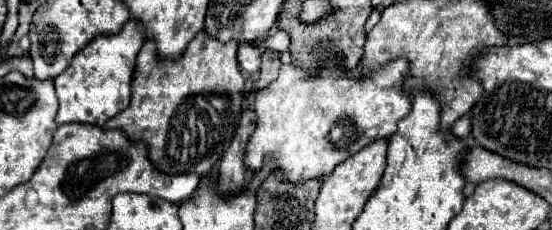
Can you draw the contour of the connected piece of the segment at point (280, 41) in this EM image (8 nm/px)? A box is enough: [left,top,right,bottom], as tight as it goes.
[260,30,290,54]

